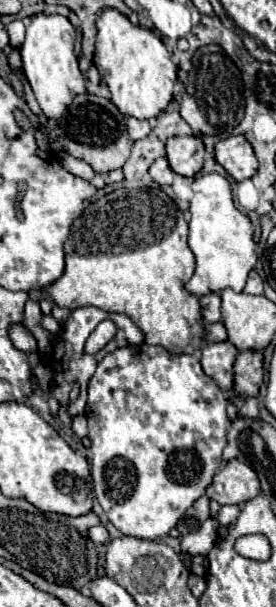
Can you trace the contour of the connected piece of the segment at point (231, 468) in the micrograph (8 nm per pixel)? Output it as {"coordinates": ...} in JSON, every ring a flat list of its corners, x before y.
{"coordinates":[[229,460,213,478,207,488,207,496,221,506,225,504,243,504,249,498,257,496,259,478,255,470,239,460]]}

